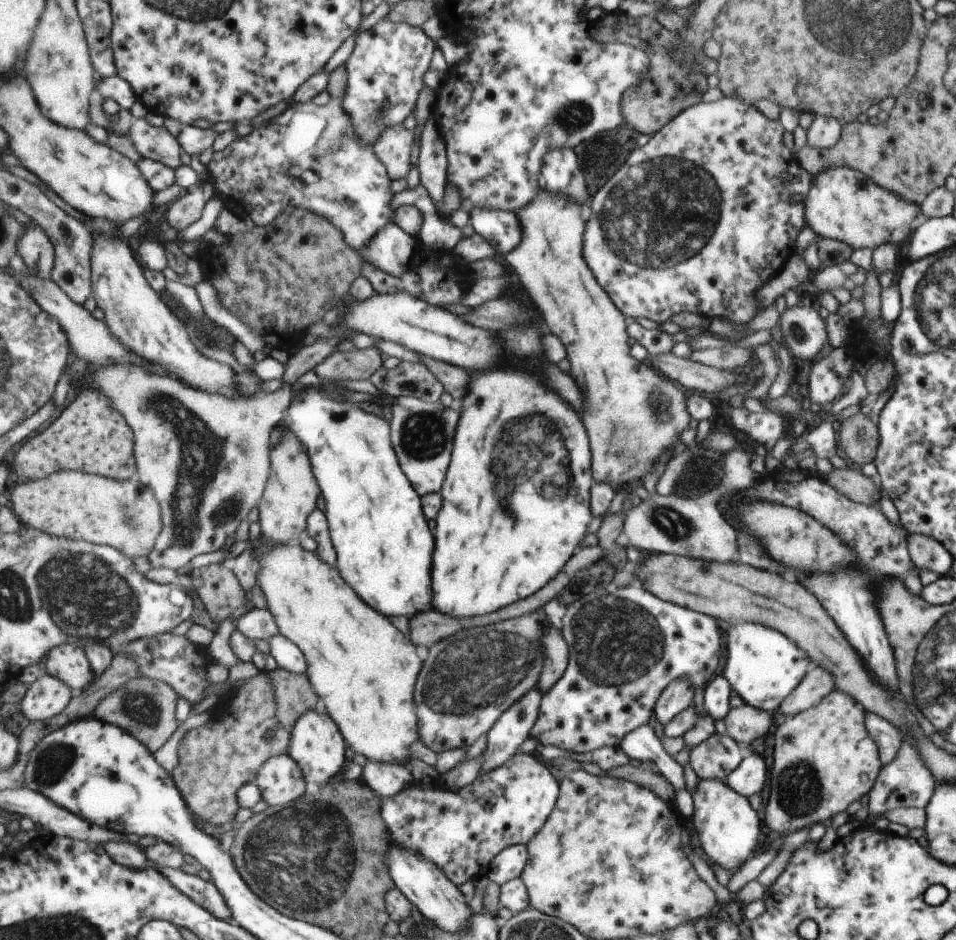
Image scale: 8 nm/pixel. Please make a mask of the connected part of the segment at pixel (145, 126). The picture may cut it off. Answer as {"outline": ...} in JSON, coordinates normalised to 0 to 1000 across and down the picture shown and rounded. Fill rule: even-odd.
{"outline":[[[142,126],[135,146],[150,168],[162,170],[181,181],[185,181],[191,174],[189,165],[192,157],[173,134],[165,136],[153,127]]]}

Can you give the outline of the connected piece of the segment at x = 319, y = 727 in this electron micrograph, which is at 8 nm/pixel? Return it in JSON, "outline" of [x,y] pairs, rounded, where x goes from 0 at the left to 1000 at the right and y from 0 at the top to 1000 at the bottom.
{"outline":[[[327,754],[323,755],[314,762],[304,779],[305,786],[300,802],[314,814],[319,831],[332,834],[336,838],[354,828],[364,813],[363,804],[361,804],[363,789],[347,763],[342,759],[334,760]]]}

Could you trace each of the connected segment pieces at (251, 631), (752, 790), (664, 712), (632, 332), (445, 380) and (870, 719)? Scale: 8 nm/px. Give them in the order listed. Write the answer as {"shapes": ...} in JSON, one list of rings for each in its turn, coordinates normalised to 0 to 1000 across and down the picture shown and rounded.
{"shapes":[[[[265,647],[250,657],[246,665],[247,669],[263,682],[276,680],[280,683],[294,673],[289,665],[289,659],[280,648]]],[[[788,801],[786,804],[779,804],[756,832],[774,847],[786,848],[798,838],[800,819],[799,810]]],[[[705,722],[686,746],[685,765],[695,771],[720,753],[726,743],[726,731],[718,722]]],[[[662,339],[656,340],[656,355],[665,362],[678,376],[678,379],[702,376],[706,364],[703,359],[703,349],[675,350]]],[[[437,378],[441,387],[453,398],[453,401],[461,409],[463,416],[472,420],[474,430],[484,423],[488,418],[491,399],[483,394],[475,393],[470,387],[452,383],[448,380]]],[[[909,759],[904,762],[904,772],[921,798],[921,809],[926,814],[933,812],[940,802],[944,791],[942,779],[936,776],[924,763]]]]}

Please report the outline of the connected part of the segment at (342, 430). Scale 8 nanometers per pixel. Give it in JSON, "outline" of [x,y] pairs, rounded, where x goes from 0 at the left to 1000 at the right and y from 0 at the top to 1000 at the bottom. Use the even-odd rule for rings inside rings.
{"outline":[[[336,406],[331,412],[316,411],[316,421],[305,427],[294,453],[306,460],[323,480],[326,500],[341,535],[340,545],[354,593],[351,603],[357,614],[373,626],[372,634],[378,634],[377,638],[384,644],[390,643],[394,652],[405,657],[431,657],[450,647],[452,639],[453,570],[442,551],[438,528],[413,491],[405,449],[376,436],[359,419],[351,423],[342,421],[335,410]]]}

